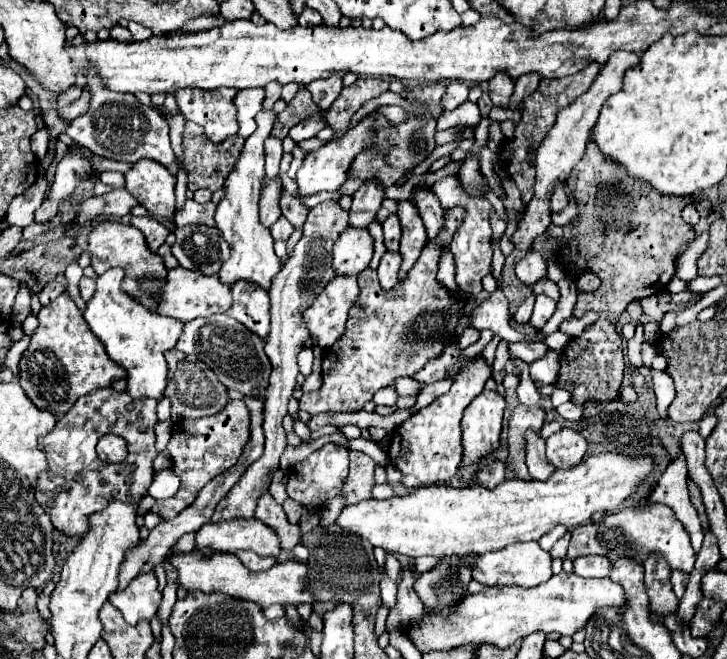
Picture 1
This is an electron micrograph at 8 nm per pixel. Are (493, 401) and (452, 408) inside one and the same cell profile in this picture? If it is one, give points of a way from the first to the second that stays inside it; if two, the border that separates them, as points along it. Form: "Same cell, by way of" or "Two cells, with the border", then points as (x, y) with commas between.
Two cells, with the border (461, 465), (461, 459), (463, 459), (463, 446), (461, 445), (463, 413), (470, 405), (470, 402), (485, 389)

